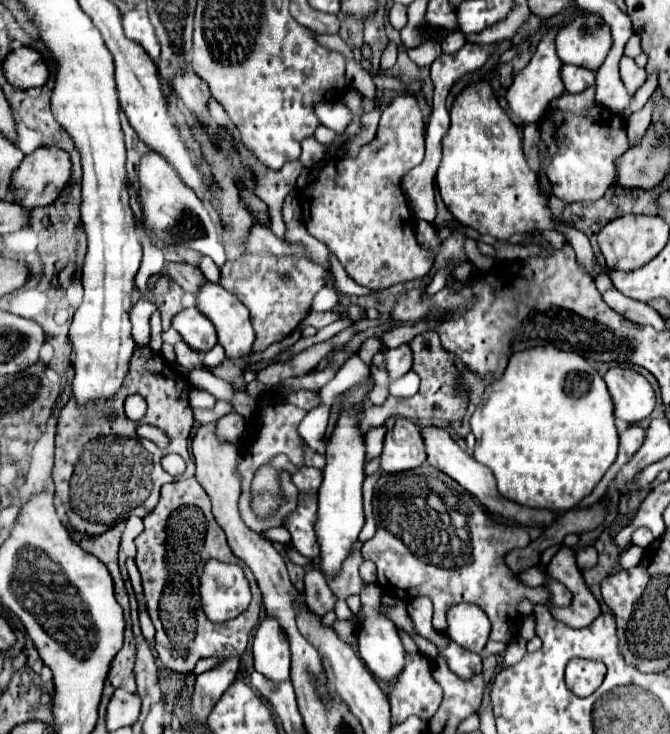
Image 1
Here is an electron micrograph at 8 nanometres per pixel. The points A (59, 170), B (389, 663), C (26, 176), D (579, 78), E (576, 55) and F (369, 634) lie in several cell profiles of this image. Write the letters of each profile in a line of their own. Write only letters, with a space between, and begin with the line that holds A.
A C
B F
D
E

